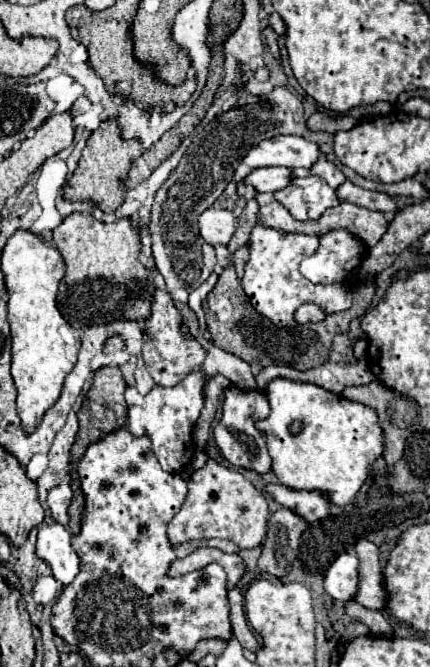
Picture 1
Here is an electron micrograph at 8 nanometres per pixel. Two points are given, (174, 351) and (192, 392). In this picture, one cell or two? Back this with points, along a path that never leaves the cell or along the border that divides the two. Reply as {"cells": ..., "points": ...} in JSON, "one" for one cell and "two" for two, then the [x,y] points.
{"cells":"two","points":[[155,384],[169,388],[174,387],[188,373],[200,368]]}

